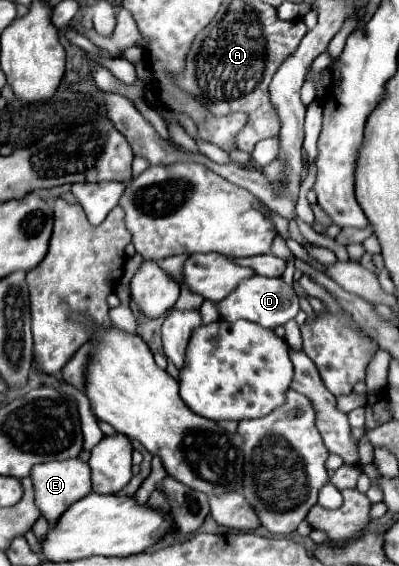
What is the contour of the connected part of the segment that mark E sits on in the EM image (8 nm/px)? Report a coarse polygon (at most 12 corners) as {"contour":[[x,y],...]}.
{"contour":[[79,457],[35,465],[35,503],[51,525],[91,491]]}

